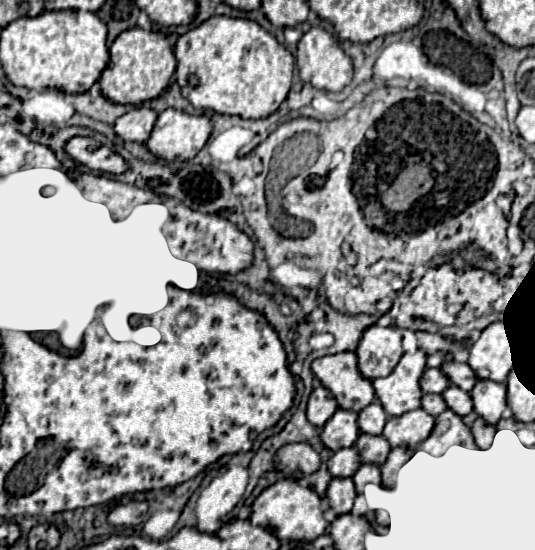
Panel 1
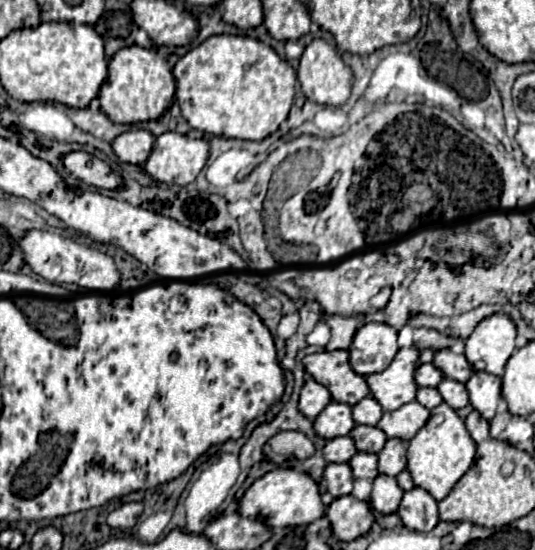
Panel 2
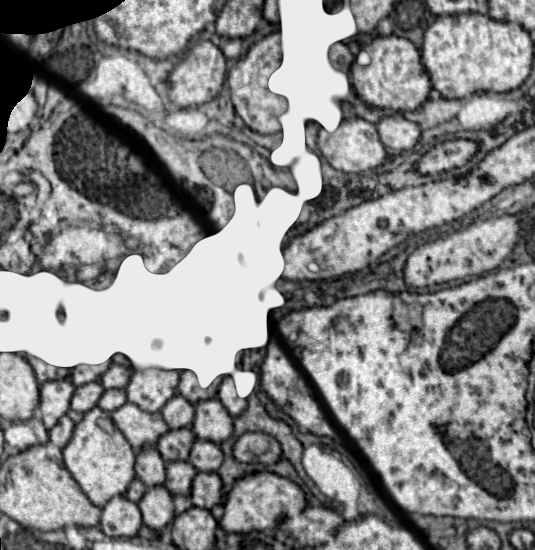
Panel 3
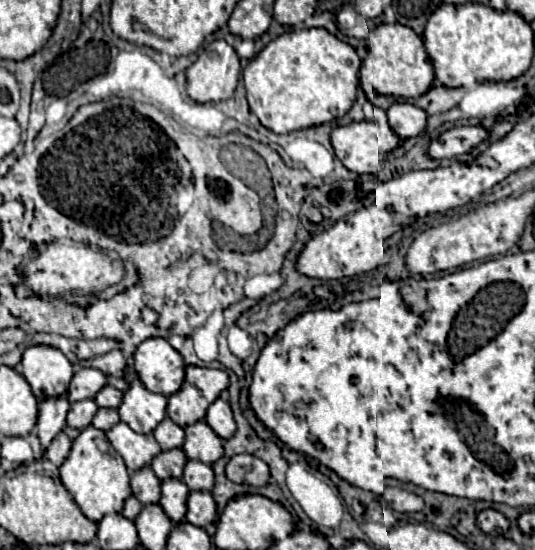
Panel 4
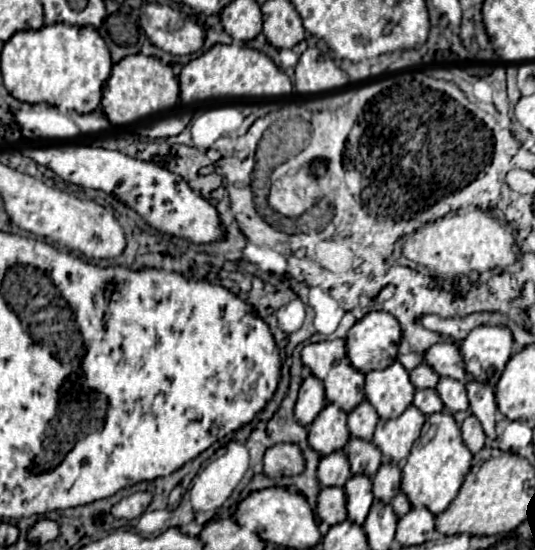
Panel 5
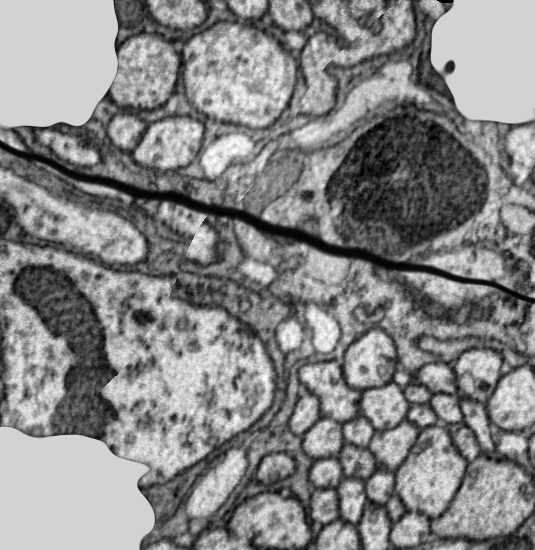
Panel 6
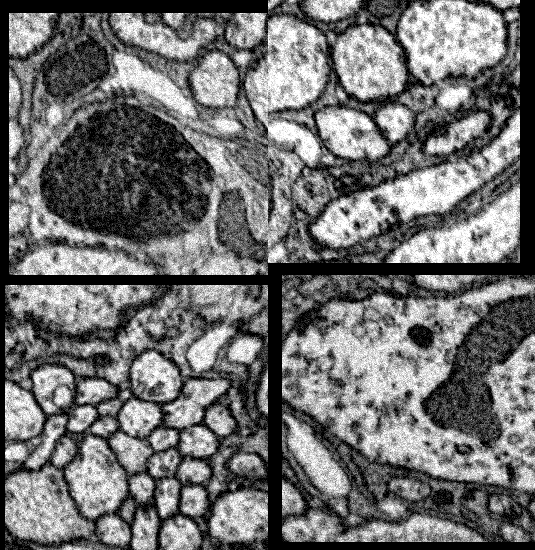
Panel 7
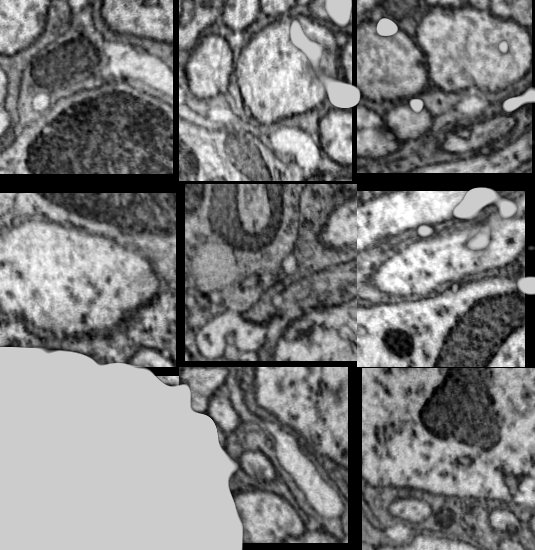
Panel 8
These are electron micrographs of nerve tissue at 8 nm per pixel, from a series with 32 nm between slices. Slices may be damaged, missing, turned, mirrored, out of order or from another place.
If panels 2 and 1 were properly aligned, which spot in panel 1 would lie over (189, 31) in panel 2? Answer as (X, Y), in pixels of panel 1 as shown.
(190, 12)

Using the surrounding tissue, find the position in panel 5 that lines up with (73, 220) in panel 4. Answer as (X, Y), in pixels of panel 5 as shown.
(458, 192)

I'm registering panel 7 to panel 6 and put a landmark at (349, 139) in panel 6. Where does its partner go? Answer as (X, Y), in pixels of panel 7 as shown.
(182, 126)

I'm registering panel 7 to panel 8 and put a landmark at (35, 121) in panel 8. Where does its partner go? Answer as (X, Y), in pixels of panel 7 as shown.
(49, 140)

